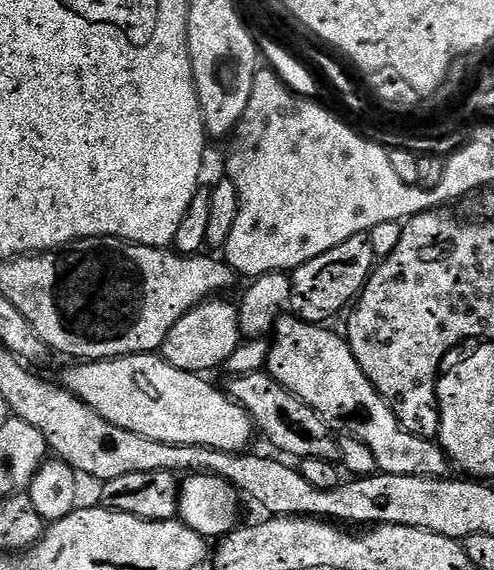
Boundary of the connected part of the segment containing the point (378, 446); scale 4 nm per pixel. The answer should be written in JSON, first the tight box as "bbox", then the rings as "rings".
{"bbox":[268,316,448,478],"rings":[[[283,316],[274,326],[272,341],[269,343],[268,372],[288,392],[292,392],[308,408],[316,411],[322,417],[335,435],[355,438],[360,440],[372,450],[372,456],[376,456],[376,464],[383,474],[395,474],[396,476],[416,476],[417,478],[440,478],[447,473],[448,459],[437,441],[429,438],[417,438],[412,432],[405,430],[396,420],[392,408],[372,388],[368,376],[356,364],[356,356],[352,356],[350,343],[341,333],[333,334],[326,330],[325,325],[313,322],[304,322],[301,318]]]}

